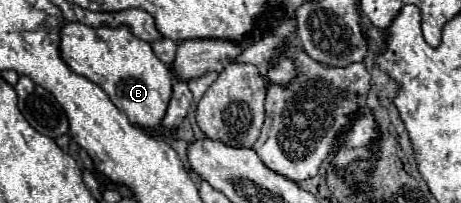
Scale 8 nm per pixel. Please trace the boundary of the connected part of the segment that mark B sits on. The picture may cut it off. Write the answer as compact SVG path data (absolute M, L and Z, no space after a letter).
M65 22L59 38L59 54L63 62L91 82L99 84L111 102L129 116L129 122L141 128L153 128L167 112L173 76L169 68L153 54L149 42L131 34L129 26L85 26L81 22Z

